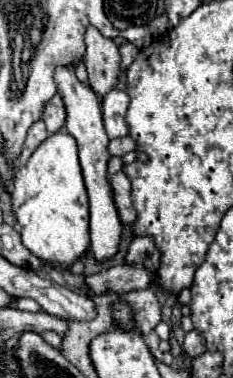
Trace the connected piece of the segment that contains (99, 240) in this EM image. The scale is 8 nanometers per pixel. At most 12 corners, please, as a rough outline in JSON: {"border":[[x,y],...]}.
{"border":[[67,66],[55,68],[65,130],[77,140],[91,248],[117,252],[121,220],[107,180],[99,98]]}

